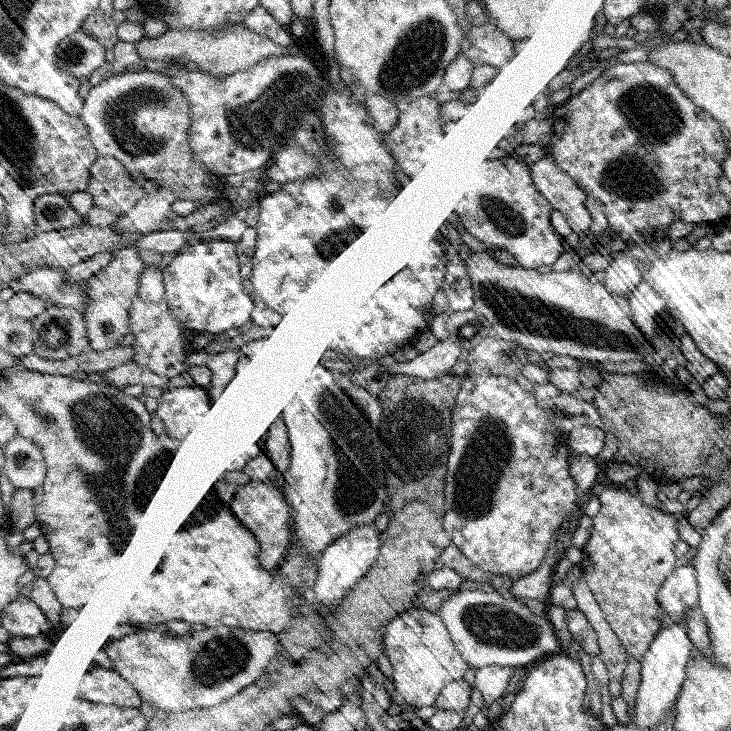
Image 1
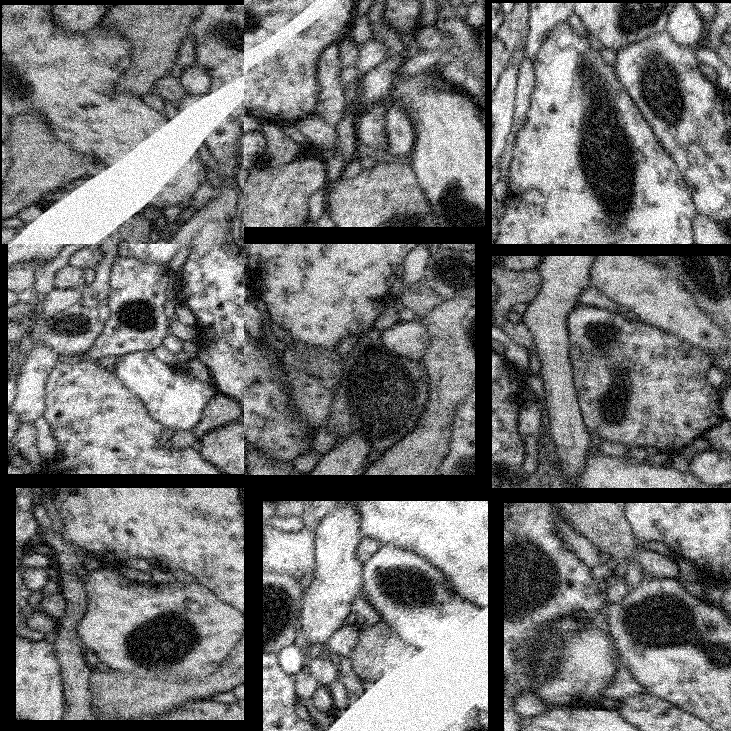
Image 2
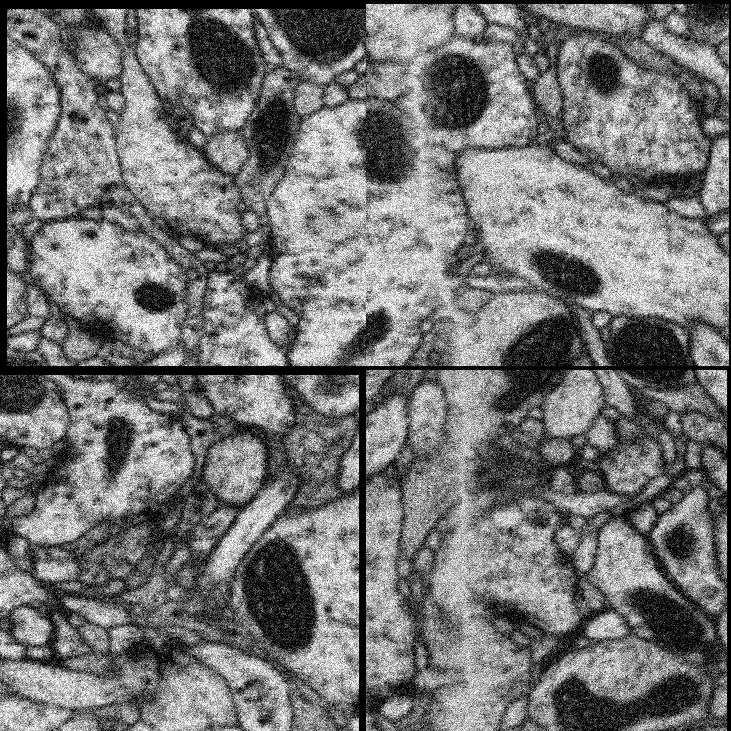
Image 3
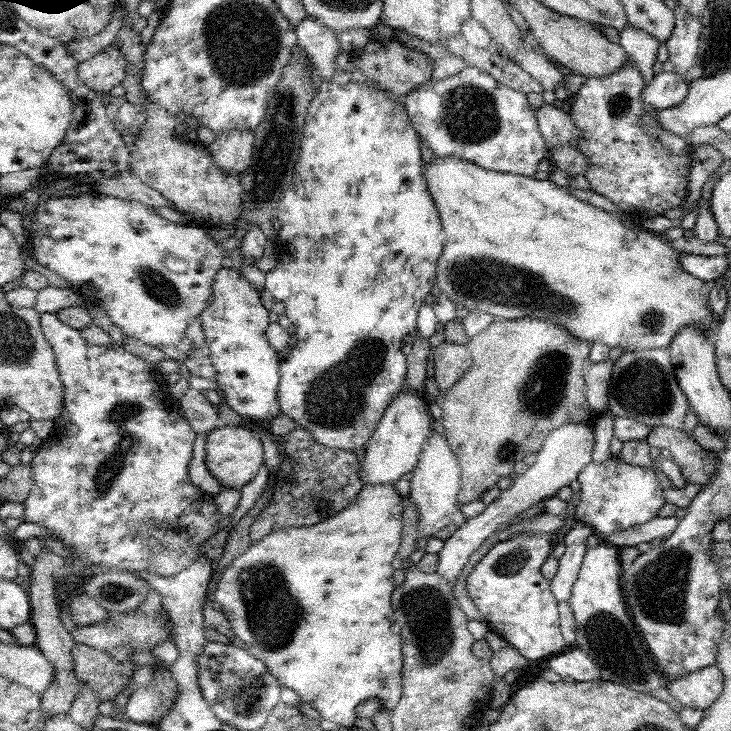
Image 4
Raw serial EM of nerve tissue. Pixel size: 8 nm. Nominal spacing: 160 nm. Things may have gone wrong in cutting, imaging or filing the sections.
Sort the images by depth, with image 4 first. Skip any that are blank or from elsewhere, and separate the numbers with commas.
4, 3, 2, 1

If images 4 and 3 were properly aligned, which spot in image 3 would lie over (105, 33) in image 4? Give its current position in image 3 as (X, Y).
(92, 22)

